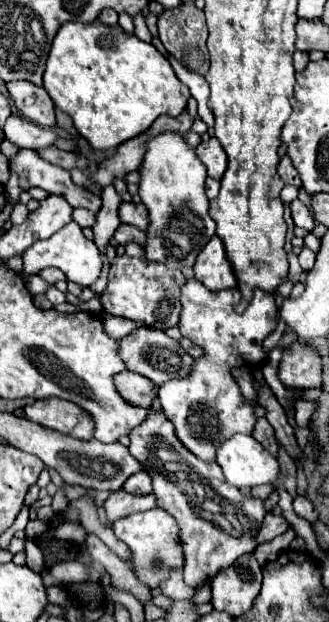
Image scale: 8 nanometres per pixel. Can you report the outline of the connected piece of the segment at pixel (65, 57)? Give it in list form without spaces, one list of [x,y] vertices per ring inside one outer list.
[[[94,20],[92,24],[68,22],[60,26],[48,54],[44,88],[54,104],[74,120],[78,134],[86,138],[94,150],[116,148],[118,144],[146,132],[162,114],[178,116],[190,100],[188,86],[174,76],[168,60],[152,44],[138,40],[134,34],[126,34],[118,24],[106,26],[100,20]]]

